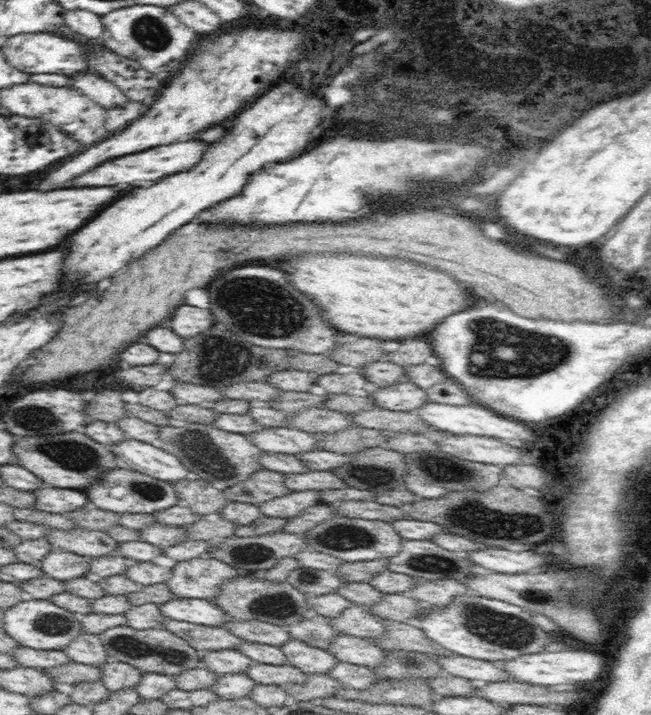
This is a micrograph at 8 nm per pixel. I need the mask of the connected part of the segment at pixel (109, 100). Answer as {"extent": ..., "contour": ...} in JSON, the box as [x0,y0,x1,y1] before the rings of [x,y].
{"extent":[69,74,128,108],"contour":[[[74,74],[69,78],[74,80],[74,88],[78,88],[82,94],[102,104],[104,108],[118,108],[128,102],[126,94],[120,88],[96,74]]]}

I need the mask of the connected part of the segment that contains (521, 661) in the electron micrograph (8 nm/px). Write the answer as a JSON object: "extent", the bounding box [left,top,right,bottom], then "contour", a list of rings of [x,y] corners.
{"extent":[502,650,606,684],"contour":[[[564,650],[562,652],[540,652],[537,654],[524,654],[515,660],[502,661],[504,671],[510,673],[511,680],[522,683],[542,684],[581,684],[594,682],[606,670],[606,660],[600,654],[584,652],[584,650]]]}

